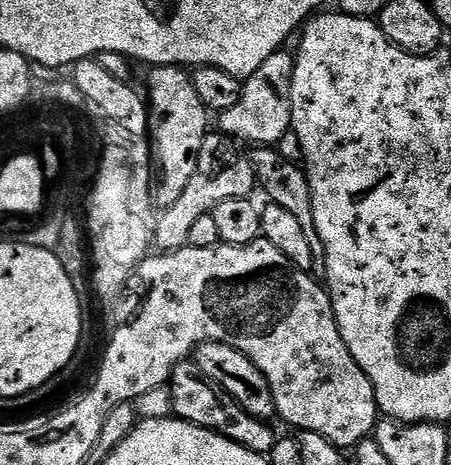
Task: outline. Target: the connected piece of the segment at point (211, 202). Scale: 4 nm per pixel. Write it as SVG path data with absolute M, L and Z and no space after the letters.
M207 134L196 161L196 173L192 181L188 181L180 201L165 208L157 216L154 224L154 242L159 252L179 251L180 248L187 246L188 233L192 230L192 225L202 215L211 214L214 207L220 205L220 201L244 199L255 194L254 166L245 154L241 155L238 152L238 147L239 144L228 135Z

